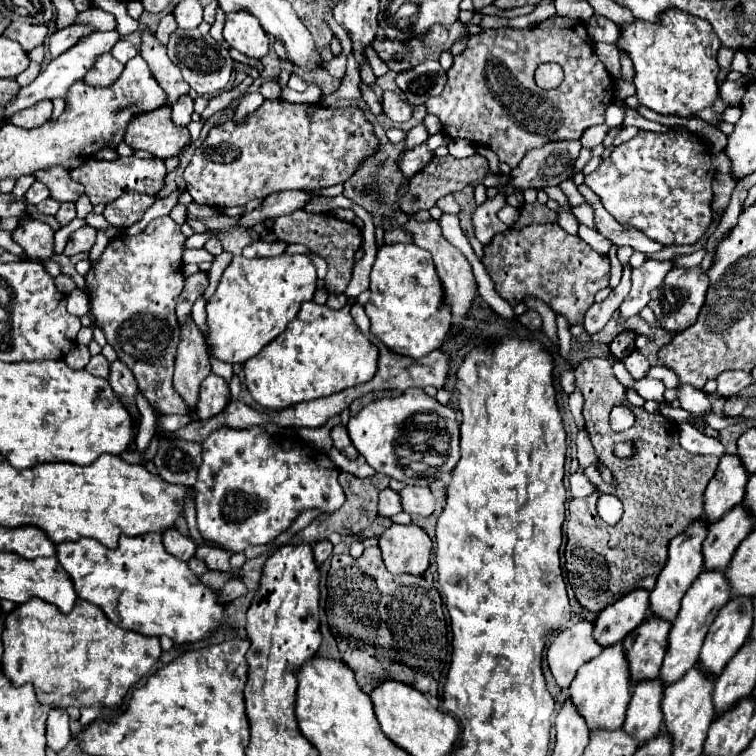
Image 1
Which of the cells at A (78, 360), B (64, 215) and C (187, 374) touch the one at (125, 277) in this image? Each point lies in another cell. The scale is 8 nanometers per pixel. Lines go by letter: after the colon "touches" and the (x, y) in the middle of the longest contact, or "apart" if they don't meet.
A: apart
B: apart
C: touches (173, 372)

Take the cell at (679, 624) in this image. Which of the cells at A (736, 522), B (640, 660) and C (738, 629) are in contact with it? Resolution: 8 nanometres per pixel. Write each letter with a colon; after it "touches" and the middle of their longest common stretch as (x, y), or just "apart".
A: touches (713, 570)
B: touches (665, 650)
C: touches (708, 631)

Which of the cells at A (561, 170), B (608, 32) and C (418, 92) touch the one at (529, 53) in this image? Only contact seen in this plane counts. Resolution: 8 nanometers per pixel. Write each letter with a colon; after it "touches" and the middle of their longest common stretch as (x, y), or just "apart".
A: touches (542, 146)
B: touches (589, 34)
C: touches (441, 90)

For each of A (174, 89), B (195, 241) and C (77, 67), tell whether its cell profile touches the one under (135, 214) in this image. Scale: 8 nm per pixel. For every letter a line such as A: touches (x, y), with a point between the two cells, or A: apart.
A: apart
B: apart
C: apart

